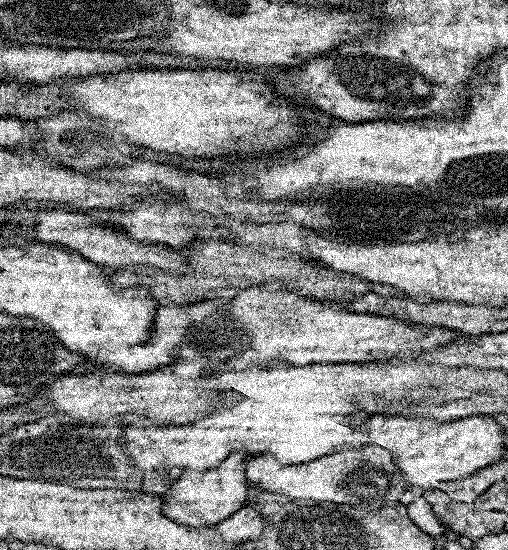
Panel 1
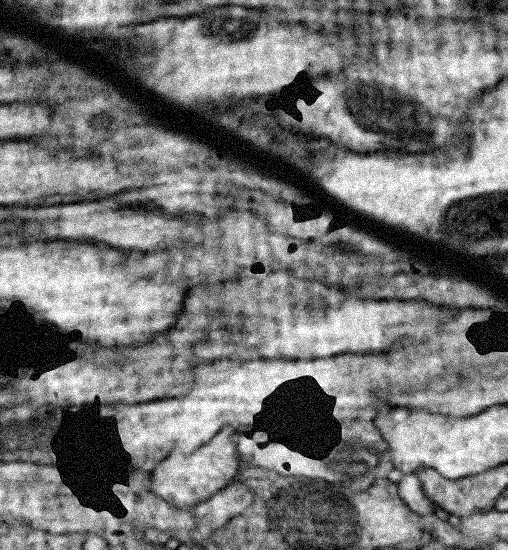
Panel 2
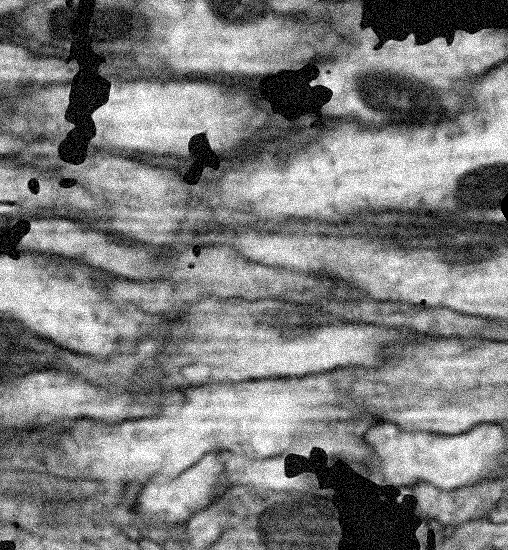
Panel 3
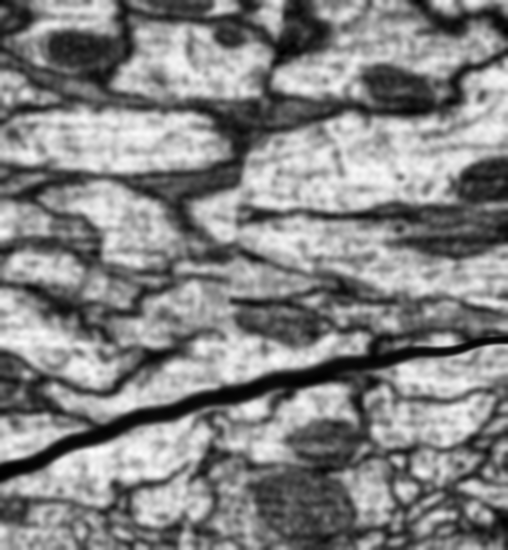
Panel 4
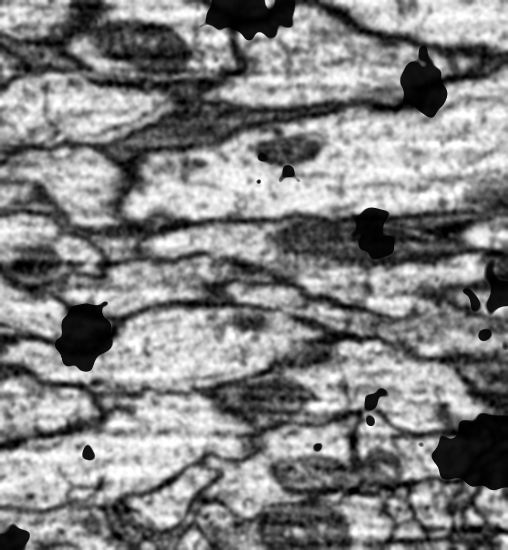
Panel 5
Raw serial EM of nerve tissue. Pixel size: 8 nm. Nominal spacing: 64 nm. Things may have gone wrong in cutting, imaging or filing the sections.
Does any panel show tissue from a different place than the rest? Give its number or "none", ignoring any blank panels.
none

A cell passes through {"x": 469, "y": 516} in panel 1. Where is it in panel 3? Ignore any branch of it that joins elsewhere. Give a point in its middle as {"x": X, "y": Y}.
{"x": 451, "y": 508}

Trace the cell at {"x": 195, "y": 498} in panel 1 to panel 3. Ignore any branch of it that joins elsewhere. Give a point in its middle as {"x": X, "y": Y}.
{"x": 172, "y": 500}

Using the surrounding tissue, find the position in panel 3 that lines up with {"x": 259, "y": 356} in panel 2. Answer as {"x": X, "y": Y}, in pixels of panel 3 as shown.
{"x": 249, "y": 377}

